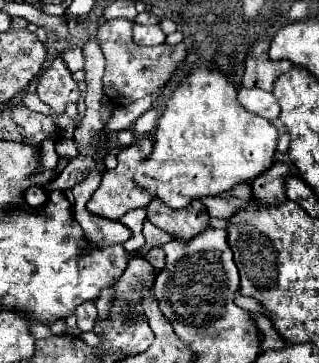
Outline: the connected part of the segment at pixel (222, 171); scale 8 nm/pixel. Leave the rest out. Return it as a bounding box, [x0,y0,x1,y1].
[133,68,277,210]

